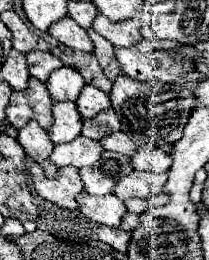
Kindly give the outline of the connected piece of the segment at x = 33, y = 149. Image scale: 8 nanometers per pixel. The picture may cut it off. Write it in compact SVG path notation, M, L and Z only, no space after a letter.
M29 121L23 129L19 129L17 141L19 141L21 147L25 149L27 157L33 159L37 165L43 167L43 171L45 171L47 177L55 177L57 167L51 165L51 161L49 161L53 143L51 143L51 139L47 137L47 131L41 129L37 121Z

